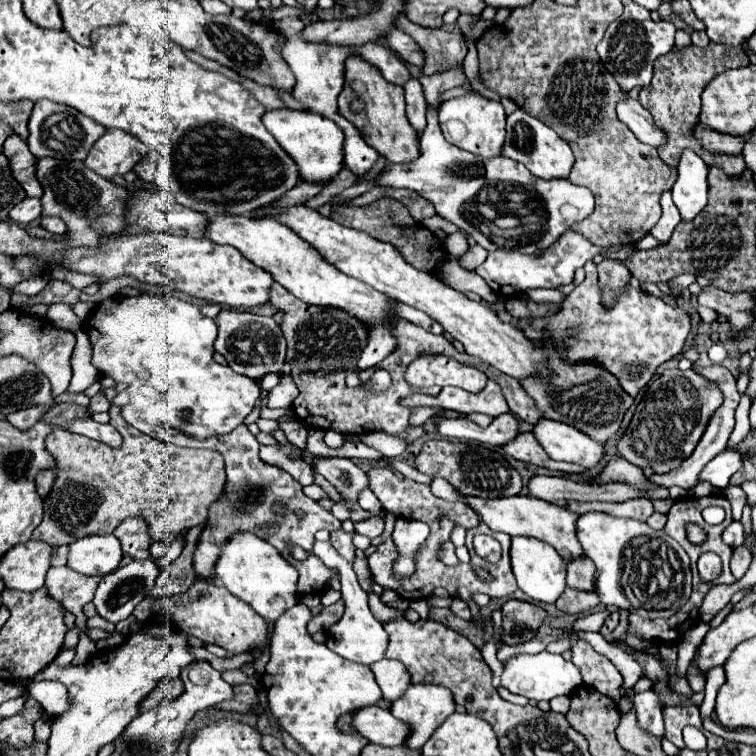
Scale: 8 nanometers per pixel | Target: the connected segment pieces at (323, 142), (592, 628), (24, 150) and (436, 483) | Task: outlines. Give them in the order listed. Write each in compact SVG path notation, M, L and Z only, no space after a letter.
M278 108L278 110L266 110L262 114L264 126L268 132L276 138L280 148L294 160L298 168L298 176L302 182L308 184L326 184L342 170L342 142L344 136L332 120L312 114L312 112L300 112L290 108Z
M607 610L599 611L594 614L584 616L583 618L578 618L573 625L574 630L587 631L587 632L598 632L604 624L604 620L610 615Z
M12 134L4 142L4 156L10 160L10 170L14 180L26 190L28 196L42 196L40 182L34 176L34 162L36 158L28 150L26 142L20 140L20 136Z
M432 478L430 488L432 488L432 492L438 494L440 498L446 498L446 500L460 500L460 496L452 490L452 484L448 484L444 478Z

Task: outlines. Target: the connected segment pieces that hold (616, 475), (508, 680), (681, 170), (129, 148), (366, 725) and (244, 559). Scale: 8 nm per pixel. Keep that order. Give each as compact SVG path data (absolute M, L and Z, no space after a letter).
M612 456L610 462L606 464L606 468L596 478L596 484L610 484L610 482L630 484L630 486L638 488L640 492L644 492L650 500L658 500L658 498L668 498L670 496L668 488L652 484L644 476L644 472L640 468L636 468L634 464L628 464L628 460L620 458L620 456Z
M540 652L536 656L514 656L504 664L502 672L502 686L508 686L510 692L522 694L532 700L552 700L554 696L562 694L572 694L576 688L580 688L582 674L576 664L570 660L564 660L560 654L550 654L550 652Z
M684 150L676 170L678 180L672 188L672 198L676 208L680 210L682 220L692 220L706 206L708 166L696 152Z
M112 128L94 142L84 164L98 176L112 180L114 176L124 176L130 172L134 164L146 156L146 152L148 146L136 140L136 136Z
M368 706L352 714L352 726L360 736L380 746L400 746L408 736L408 726L396 720L388 708Z
M234 532L222 546L214 564L216 580L220 580L234 596L244 600L264 620L278 620L288 608L298 602L296 580L298 572L280 556L280 552L266 540L252 532Z

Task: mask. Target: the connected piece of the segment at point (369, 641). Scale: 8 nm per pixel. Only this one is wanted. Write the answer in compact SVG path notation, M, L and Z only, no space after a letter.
M316 542L314 544L314 550L312 550L316 556L320 556L320 560L326 564L326 566L332 566L332 568L338 568L340 570L340 580L342 580L342 600L344 600L344 616L328 630L328 640L326 640L326 646L340 654L342 658L348 658L348 660L354 660L354 662L360 662L360 664L374 664L378 660L384 658L384 652L386 652L386 640L388 640L388 634L384 632L384 626L372 616L370 608L368 608L368 594L360 588L358 584L358 578L352 570L352 566L344 560L340 560L340 554L336 554L336 550L332 548L330 542Z

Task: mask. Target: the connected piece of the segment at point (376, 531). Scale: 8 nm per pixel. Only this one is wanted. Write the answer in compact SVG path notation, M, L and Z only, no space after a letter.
M374 516L368 520L356 522L356 532L362 536L368 536L368 538L376 538L384 532L384 520L380 516Z

